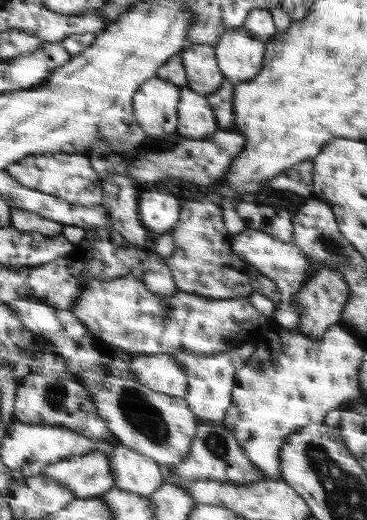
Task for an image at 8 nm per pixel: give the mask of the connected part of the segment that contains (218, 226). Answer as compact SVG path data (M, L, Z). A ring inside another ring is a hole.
M209 200L182 201L176 226L169 232L174 236L177 250L167 258L177 290L192 292L213 300L249 298L254 289L249 284L247 266L231 248L231 234L226 229L222 208Z

